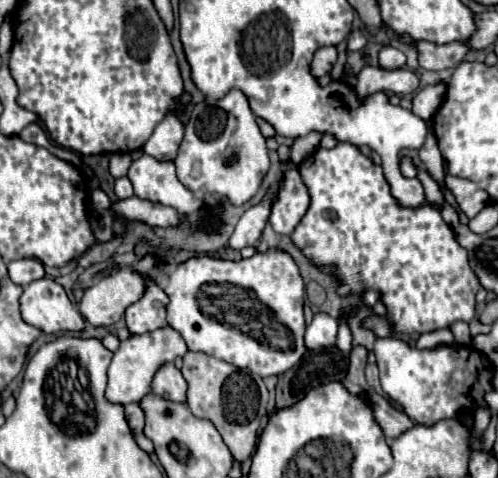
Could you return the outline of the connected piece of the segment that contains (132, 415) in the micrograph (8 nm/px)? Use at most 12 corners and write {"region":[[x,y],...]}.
{"region":[[139,402],[125,406],[133,432],[143,430],[145,412]]}

